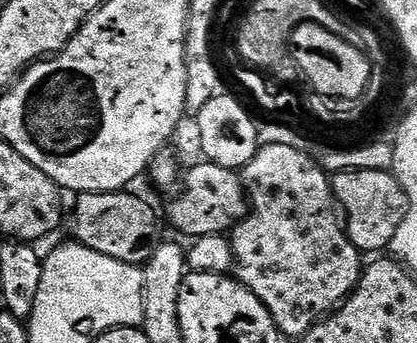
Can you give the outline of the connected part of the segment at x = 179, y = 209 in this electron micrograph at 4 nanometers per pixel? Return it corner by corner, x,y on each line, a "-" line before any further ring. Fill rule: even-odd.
199,161
196,167
191,167
188,171
186,168
178,191
179,195
173,196
167,207
167,215
165,211
165,219
181,234
191,235
192,240
206,235
227,235
246,217
249,210
242,174
233,169
225,169
225,165

